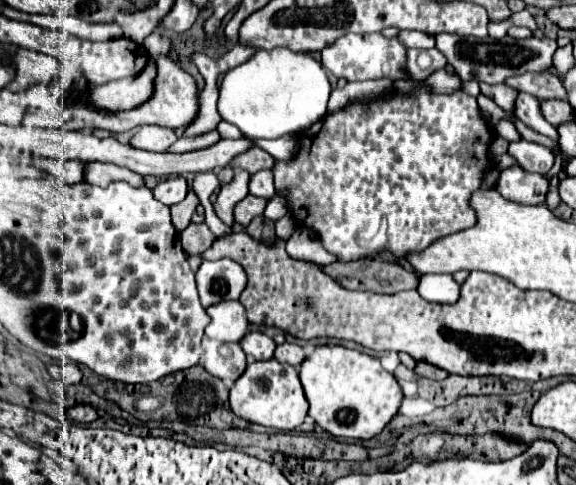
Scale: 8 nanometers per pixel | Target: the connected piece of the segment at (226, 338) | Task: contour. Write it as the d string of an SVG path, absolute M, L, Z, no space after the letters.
M239 301L217 303L207 309L211 323L207 325L205 335L221 343L239 343L249 331L249 321L245 317L245 307Z

